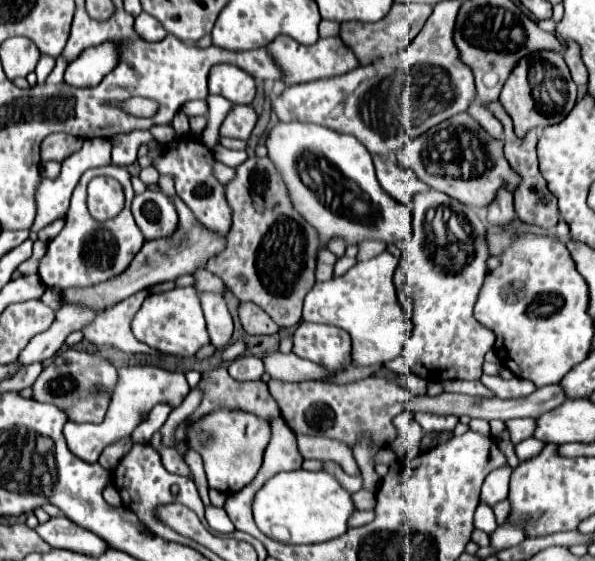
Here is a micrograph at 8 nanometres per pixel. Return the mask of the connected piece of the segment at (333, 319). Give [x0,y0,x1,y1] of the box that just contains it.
[304,251,412,367]

